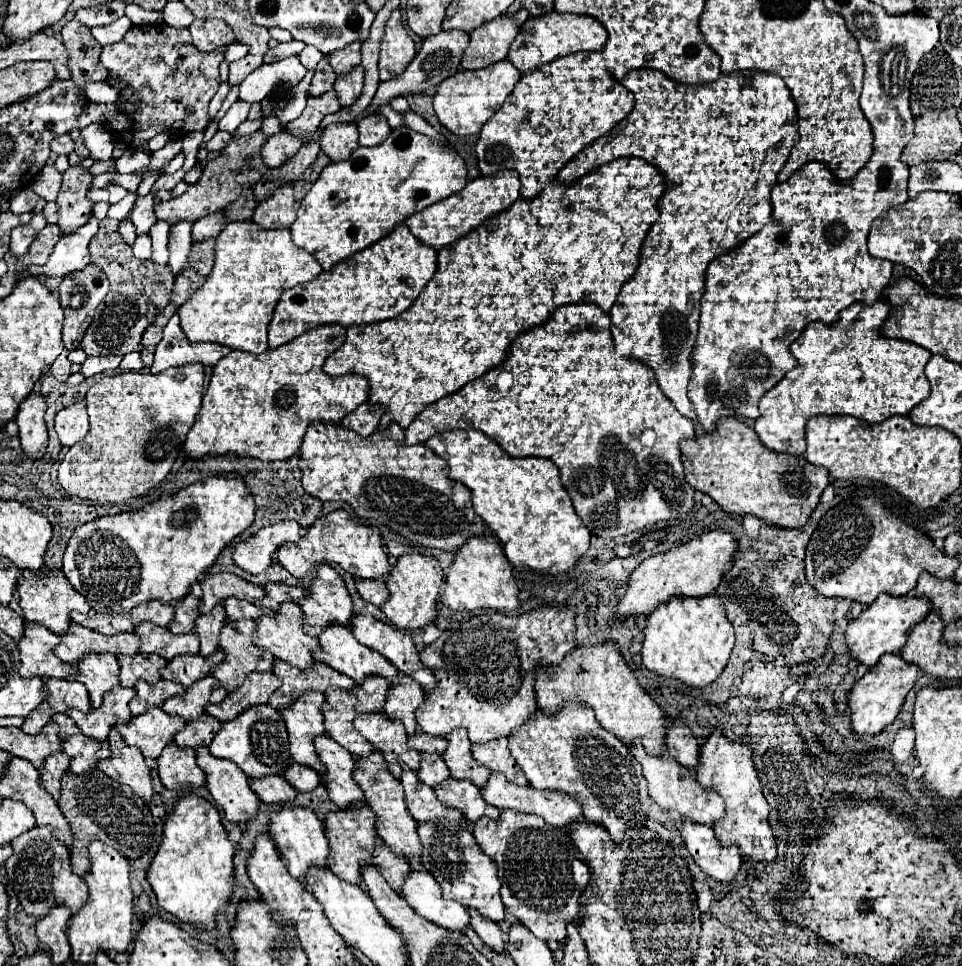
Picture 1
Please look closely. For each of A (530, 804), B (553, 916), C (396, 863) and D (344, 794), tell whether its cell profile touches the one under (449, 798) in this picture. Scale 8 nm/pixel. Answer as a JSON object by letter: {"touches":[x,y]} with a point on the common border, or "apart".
{"A":{"touches":[489,803]},"B":{"touches":[487,817]},"C":"apart","D":"apart"}

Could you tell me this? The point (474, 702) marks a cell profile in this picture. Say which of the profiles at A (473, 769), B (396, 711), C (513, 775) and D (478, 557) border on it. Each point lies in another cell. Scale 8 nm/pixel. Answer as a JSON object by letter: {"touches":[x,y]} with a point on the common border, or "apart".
{"A":{"touches":[464,729]},"B":{"touches":[418,709]},"C":{"touches":[490,740]},"D":{"touches":[497,611]}}

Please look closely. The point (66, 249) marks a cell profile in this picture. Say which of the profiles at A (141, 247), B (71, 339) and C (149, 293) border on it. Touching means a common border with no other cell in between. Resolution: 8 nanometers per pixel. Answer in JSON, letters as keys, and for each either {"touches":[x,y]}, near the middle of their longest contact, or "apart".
{"A":"apart","B":{"touches":[76,271]},"C":{"touches":[95,233]}}

